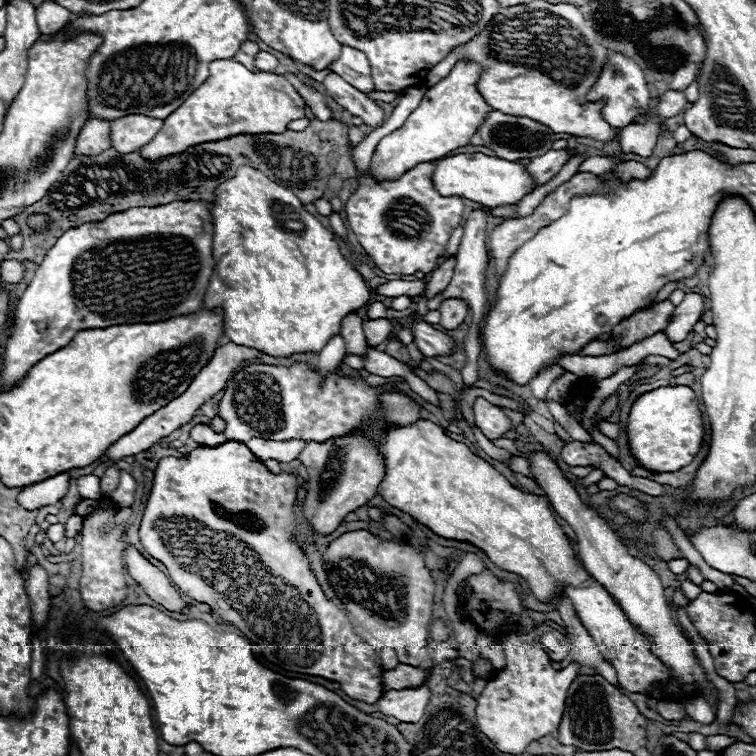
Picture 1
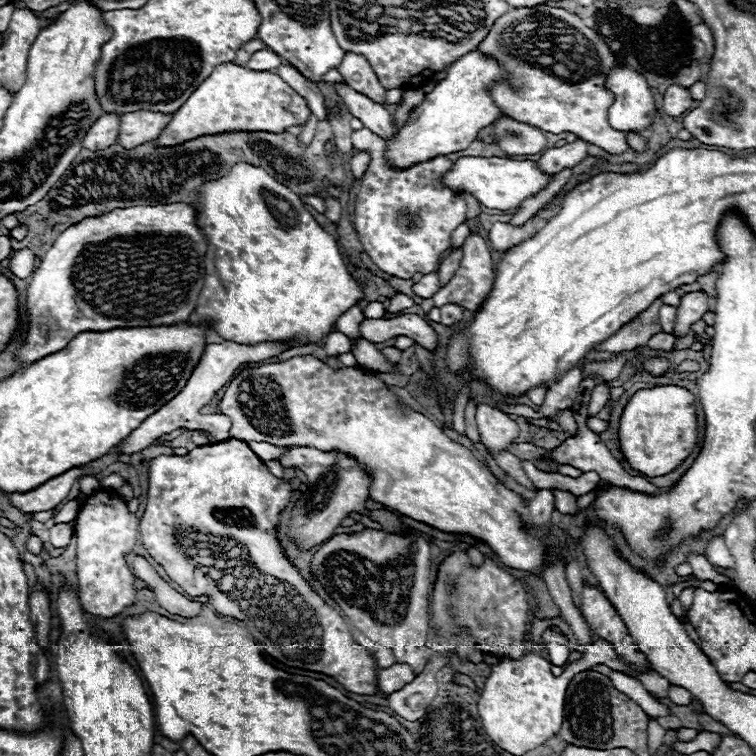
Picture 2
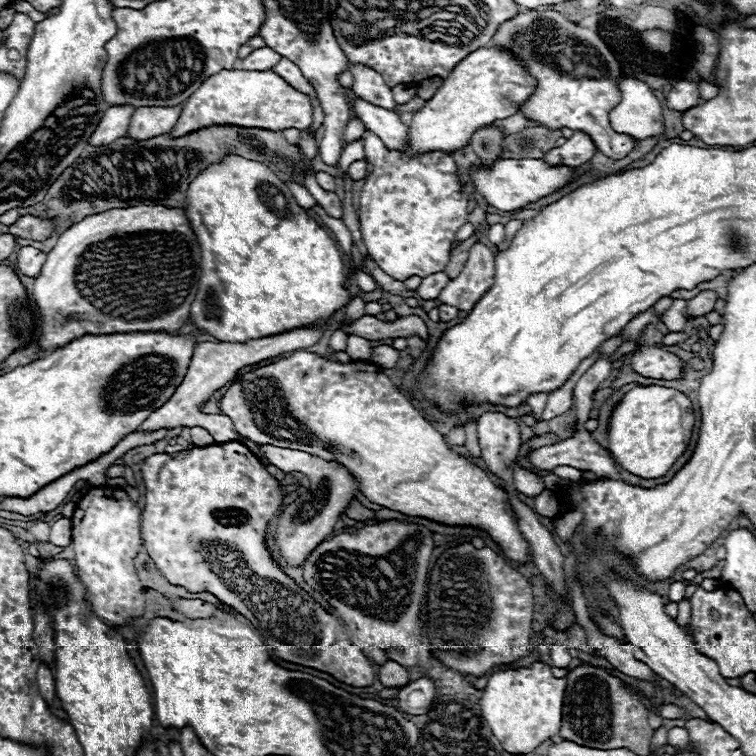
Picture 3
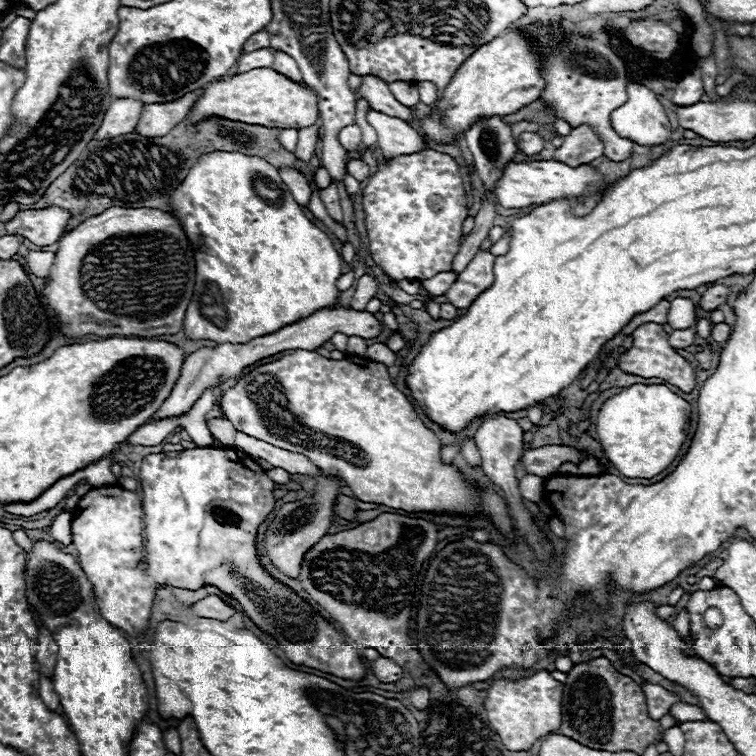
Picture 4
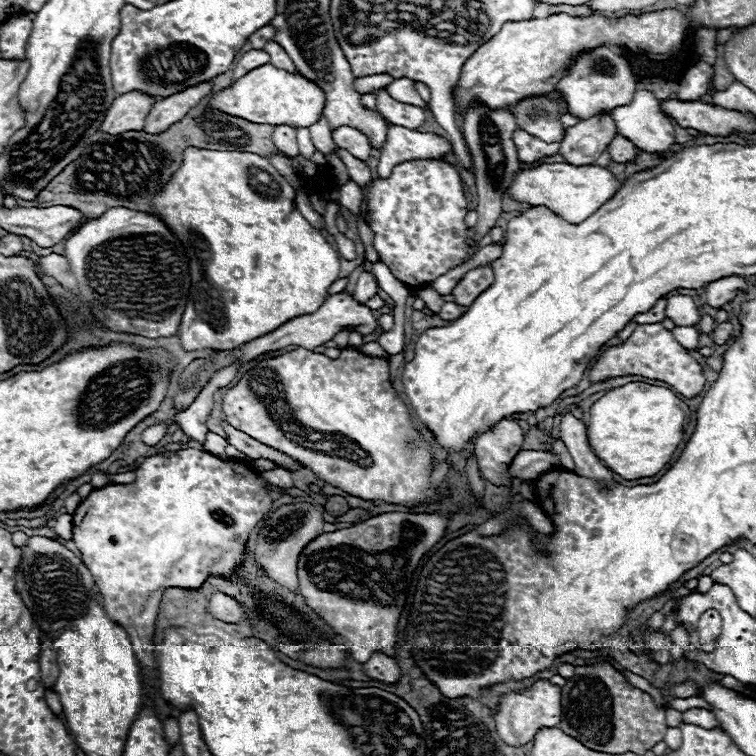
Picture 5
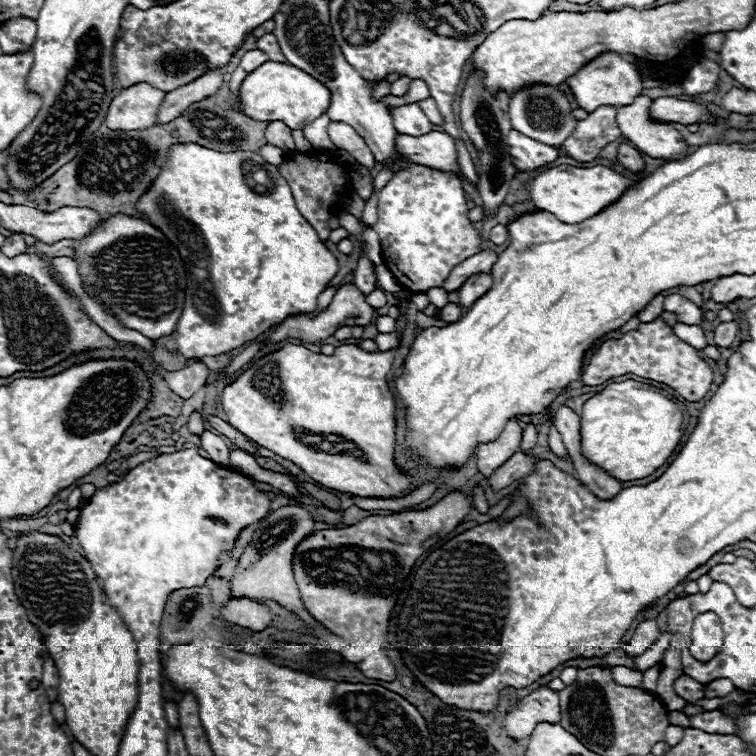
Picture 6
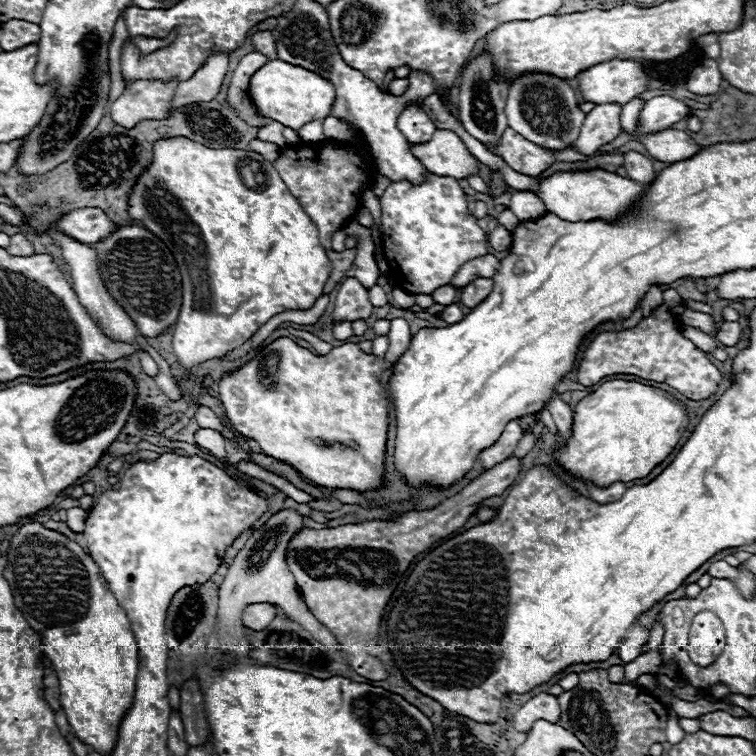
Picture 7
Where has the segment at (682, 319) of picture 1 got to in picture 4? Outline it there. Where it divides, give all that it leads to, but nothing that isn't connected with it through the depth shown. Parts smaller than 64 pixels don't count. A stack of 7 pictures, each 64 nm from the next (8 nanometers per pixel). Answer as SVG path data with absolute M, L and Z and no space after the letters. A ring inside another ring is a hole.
M724 284L710 286L710 288L702 294L702 298L700 298L700 308L702 308L702 310L716 310L720 304L726 302L728 294L730 294L730 288L724 286Z

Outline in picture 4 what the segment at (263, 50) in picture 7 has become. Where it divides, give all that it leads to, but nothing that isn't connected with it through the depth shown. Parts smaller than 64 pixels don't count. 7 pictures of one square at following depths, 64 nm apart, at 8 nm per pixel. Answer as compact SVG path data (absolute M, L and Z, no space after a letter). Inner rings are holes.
M272 50L272 54L274 54L274 64L272 64L272 68L276 68L276 72L280 72L280 74L296 80L296 82L302 82L302 74L300 74L296 62L294 62L286 52L282 52L282 50Z

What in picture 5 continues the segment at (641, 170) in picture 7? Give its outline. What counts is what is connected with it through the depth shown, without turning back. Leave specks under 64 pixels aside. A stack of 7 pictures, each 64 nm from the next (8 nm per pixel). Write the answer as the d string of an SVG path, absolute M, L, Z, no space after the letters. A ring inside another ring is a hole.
M616 136L610 144L608 144L608 150L610 150L610 156L614 162L634 162L636 160L636 146L626 140L624 136Z

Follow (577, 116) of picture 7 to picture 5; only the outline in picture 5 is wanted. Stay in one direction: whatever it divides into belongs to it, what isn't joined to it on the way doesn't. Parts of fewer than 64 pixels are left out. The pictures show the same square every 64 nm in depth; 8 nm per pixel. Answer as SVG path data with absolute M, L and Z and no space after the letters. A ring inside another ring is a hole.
M548 94L528 96L512 108L516 128L524 130L548 144L562 142L566 130L562 128L560 116L564 112L566 112L566 104Z

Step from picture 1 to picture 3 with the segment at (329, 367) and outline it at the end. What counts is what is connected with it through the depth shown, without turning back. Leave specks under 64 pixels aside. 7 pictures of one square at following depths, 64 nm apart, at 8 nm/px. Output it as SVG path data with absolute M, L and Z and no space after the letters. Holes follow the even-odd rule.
M334 330L334 334L330 336L330 348L334 352L344 352L346 350L346 334L342 330Z

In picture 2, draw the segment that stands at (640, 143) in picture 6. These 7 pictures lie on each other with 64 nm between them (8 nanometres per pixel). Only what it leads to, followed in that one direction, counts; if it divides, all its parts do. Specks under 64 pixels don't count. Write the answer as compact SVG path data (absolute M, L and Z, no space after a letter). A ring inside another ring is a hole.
M618 64L618 68L608 76L606 84L616 96L614 104L608 110L612 128L620 132L640 134L654 124L658 108L644 76L628 66Z

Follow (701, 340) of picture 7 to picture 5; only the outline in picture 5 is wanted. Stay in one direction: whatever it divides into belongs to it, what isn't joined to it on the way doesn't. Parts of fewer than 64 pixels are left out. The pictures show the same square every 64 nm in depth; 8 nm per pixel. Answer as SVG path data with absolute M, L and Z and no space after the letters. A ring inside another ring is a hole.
M676 326L672 330L674 338L684 346L684 348L698 348L698 342L700 342L700 332L694 328L694 326Z

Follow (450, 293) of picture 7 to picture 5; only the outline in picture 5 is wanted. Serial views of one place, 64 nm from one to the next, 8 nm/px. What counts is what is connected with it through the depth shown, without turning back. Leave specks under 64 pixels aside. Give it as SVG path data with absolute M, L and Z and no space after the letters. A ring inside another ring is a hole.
M428 286L428 288L418 288L416 294L426 302L426 308L430 308L434 314L440 312L444 300L442 300L442 296L440 296L432 286Z

